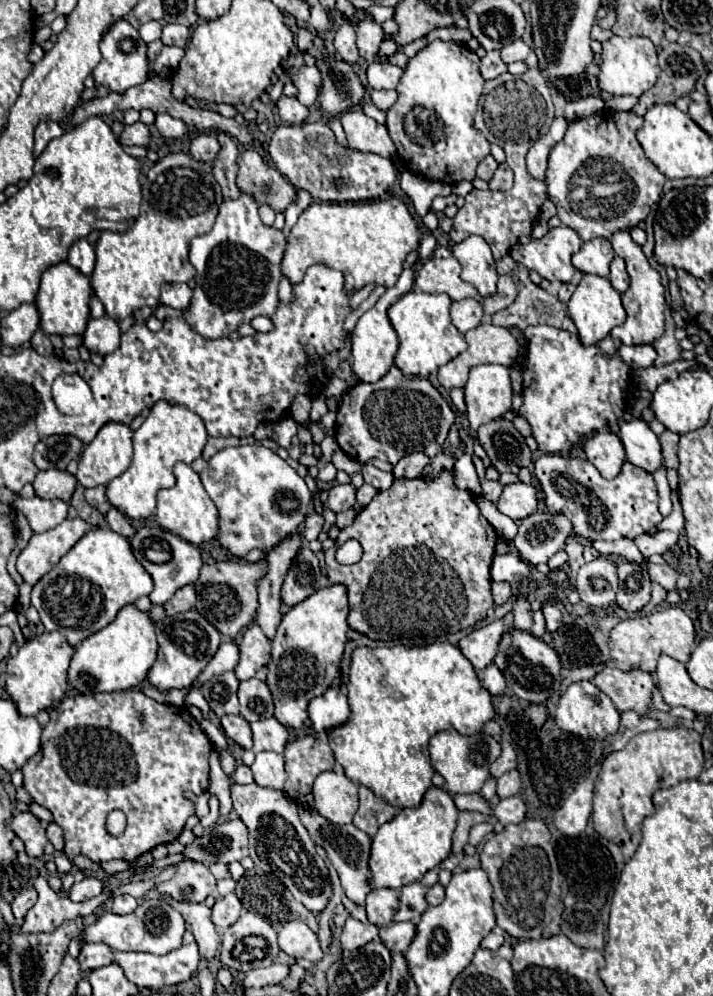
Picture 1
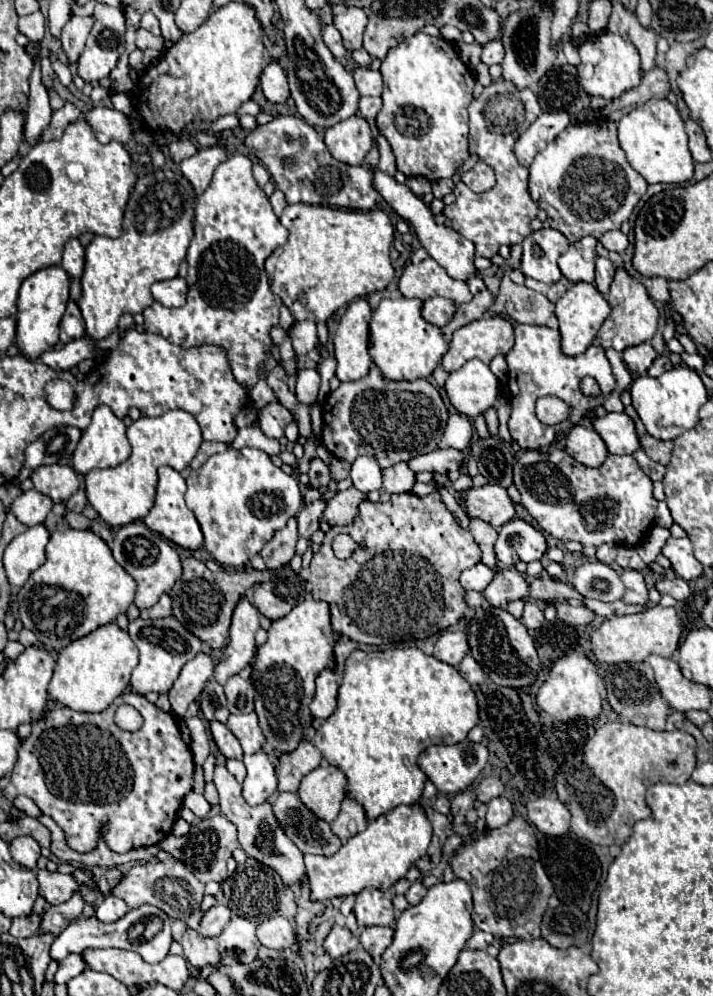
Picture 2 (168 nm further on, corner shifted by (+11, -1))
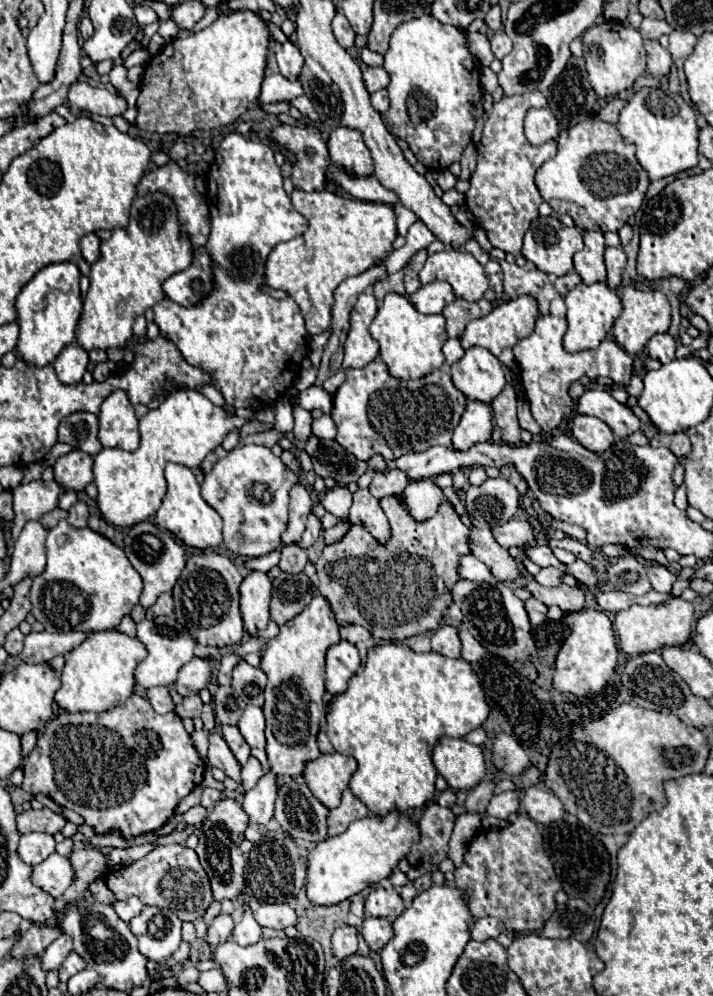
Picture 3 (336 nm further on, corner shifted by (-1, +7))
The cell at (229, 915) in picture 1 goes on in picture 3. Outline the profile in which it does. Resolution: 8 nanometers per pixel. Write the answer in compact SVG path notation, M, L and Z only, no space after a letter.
M220 915L220 917L216 917L216 919L212 921L212 925L208 927L208 933L206 933L206 939L204 939L206 947L216 949L216 947L222 945L224 941L228 941L232 929L234 929L234 921L232 921L230 915Z

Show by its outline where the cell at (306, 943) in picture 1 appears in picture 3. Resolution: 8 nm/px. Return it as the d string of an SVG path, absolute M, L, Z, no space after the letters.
M260 903L254 909L254 919L262 927L284 931L290 925L296 925L296 911L288 903Z

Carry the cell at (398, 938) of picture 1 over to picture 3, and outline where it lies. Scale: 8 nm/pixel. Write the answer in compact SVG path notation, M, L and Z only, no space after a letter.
M366 917L362 923L362 937L372 951L380 951L392 939L392 923L382 917Z

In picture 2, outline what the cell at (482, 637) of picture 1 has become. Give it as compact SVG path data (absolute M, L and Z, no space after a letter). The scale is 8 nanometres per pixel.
M462 631L444 633L434 645L434 657L444 663L450 663L454 667L458 667L460 661L464 659L464 655L468 655L468 653L470 653L468 635Z

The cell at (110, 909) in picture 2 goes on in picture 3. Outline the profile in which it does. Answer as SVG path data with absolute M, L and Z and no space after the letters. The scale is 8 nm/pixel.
M130 897L130 899L126 899L126 901L118 901L118 903L114 905L114 909L116 909L118 917L120 917L124 923L128 923L132 917L136 917L136 915L142 913L144 905L140 903L140 899Z

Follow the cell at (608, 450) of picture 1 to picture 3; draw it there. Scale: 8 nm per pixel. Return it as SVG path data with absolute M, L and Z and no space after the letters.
M576 415L572 419L570 431L580 445L592 449L594 453L604 453L614 443L612 429L604 421L592 415Z

